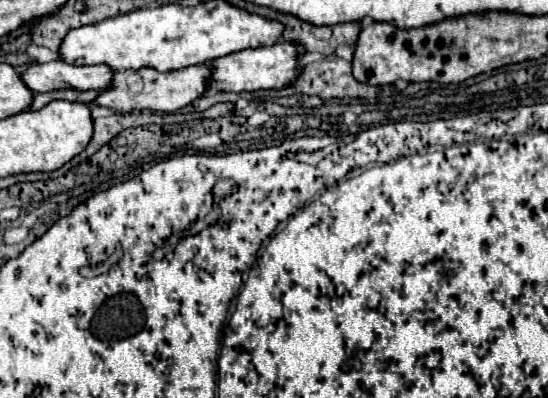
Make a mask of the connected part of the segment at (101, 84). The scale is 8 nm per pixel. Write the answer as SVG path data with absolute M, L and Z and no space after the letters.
M61 59L49 63L33 63L23 71L23 81L35 93L75 89L105 91L111 87L113 69L109 65L69 65Z

